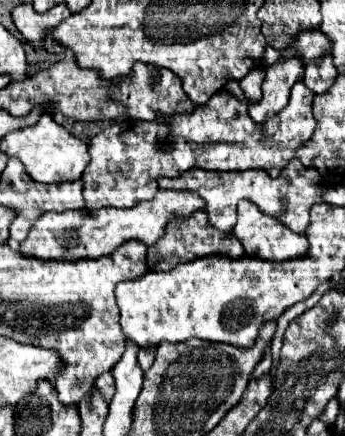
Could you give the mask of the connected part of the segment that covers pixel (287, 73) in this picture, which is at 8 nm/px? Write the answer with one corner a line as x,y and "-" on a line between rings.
289,59
289,63
275,63
267,69
263,81
263,97
249,103
249,117
257,123
265,121
269,111
281,111
289,101
289,91
303,75
303,65
299,59

